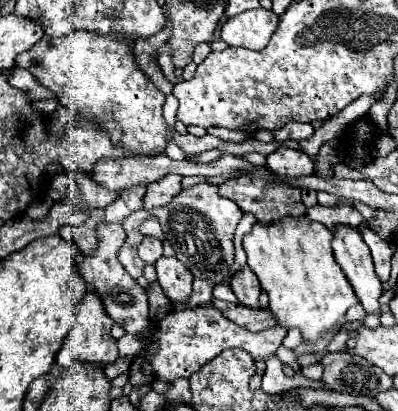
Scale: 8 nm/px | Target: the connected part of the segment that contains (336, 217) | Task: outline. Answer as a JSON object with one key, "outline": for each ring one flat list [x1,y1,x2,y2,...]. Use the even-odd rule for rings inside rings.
{"outline":[[344,201,340,207,322,207,322,205,314,205,306,211,308,219,312,221,320,221,324,223,330,231,334,231,338,225,348,225,352,229,356,229,364,217,352,207,352,203]]}

